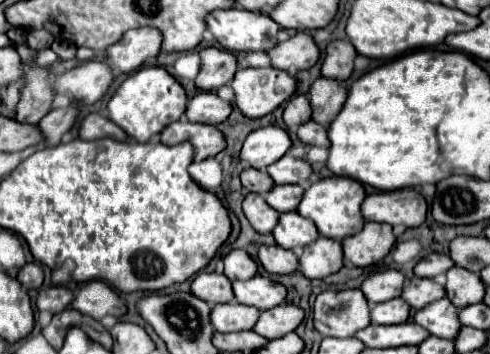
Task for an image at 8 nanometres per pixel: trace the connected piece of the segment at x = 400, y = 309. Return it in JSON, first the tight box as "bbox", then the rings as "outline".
{"bbox":[371,298,409,324],"outline":[[[393,298],[371,306],[373,324],[401,324],[409,320],[409,304],[403,298]]]}

